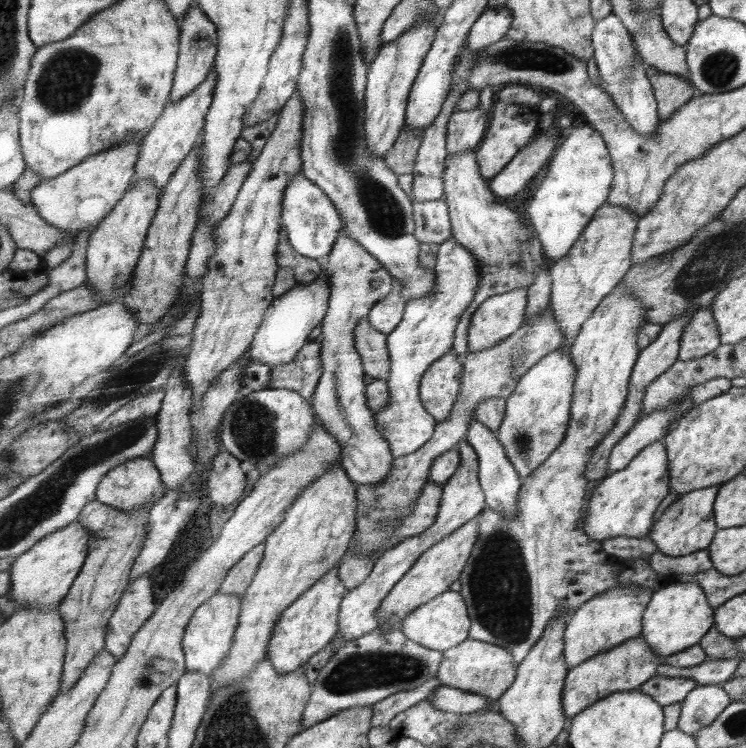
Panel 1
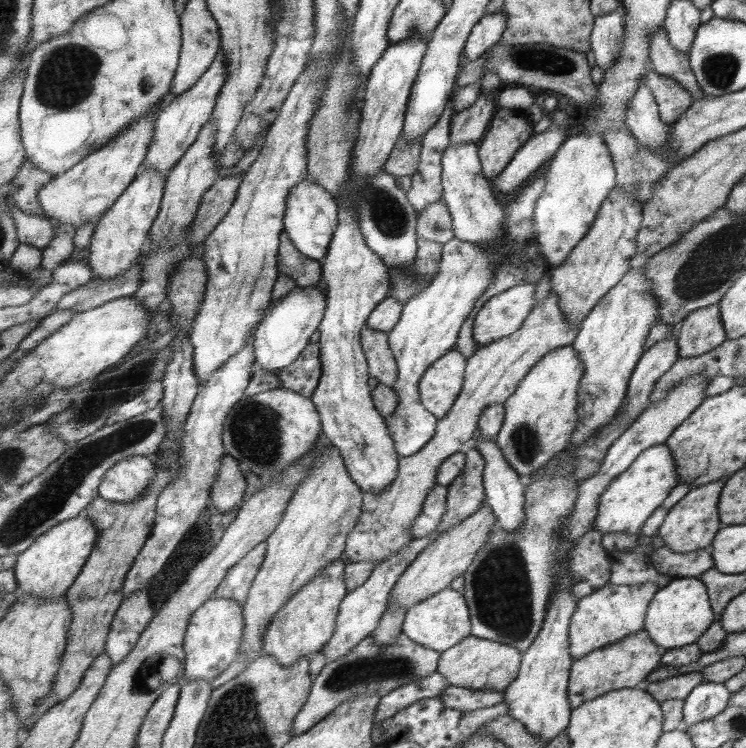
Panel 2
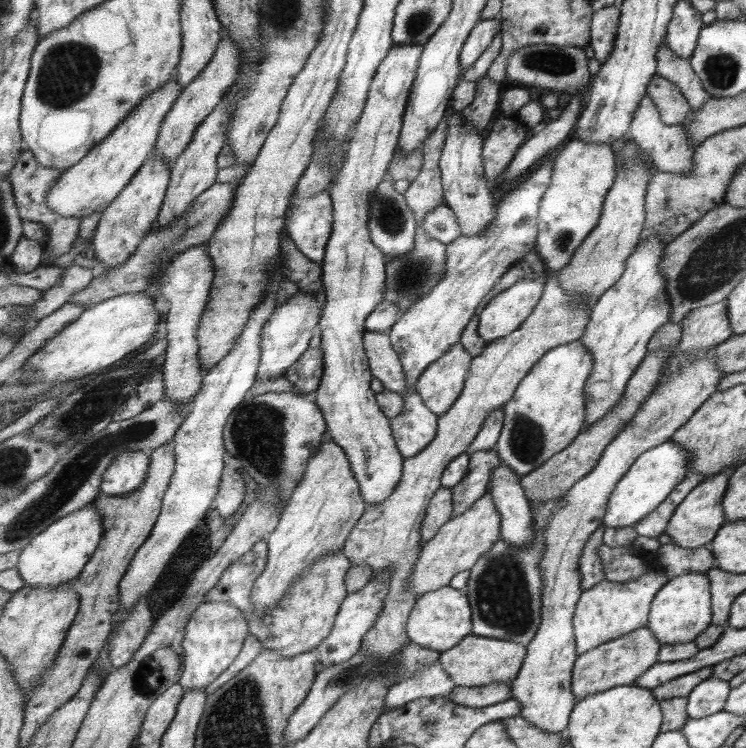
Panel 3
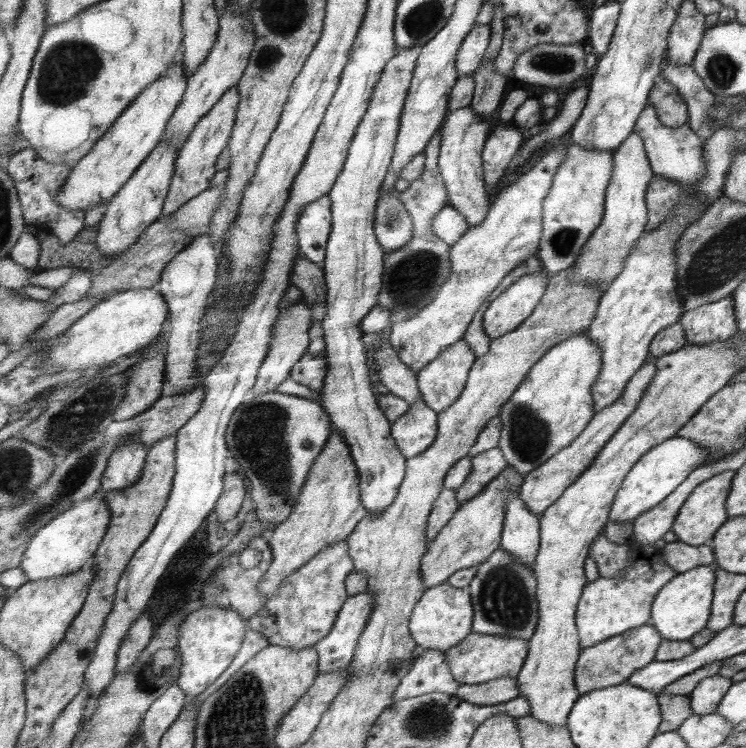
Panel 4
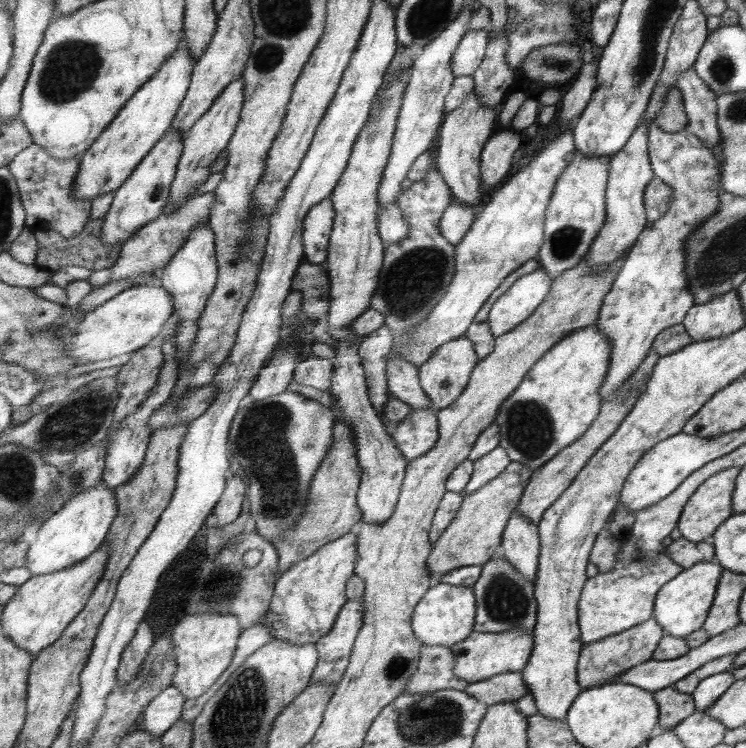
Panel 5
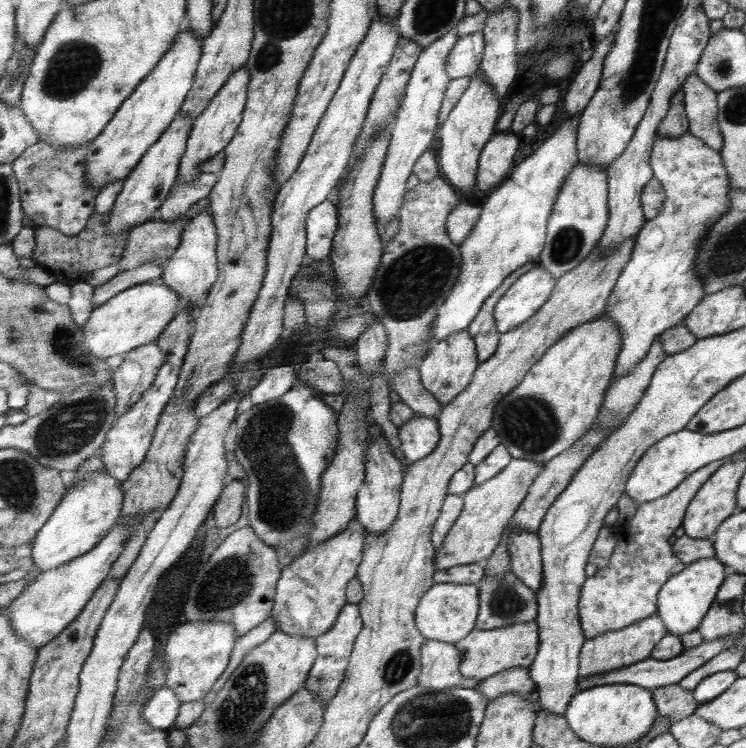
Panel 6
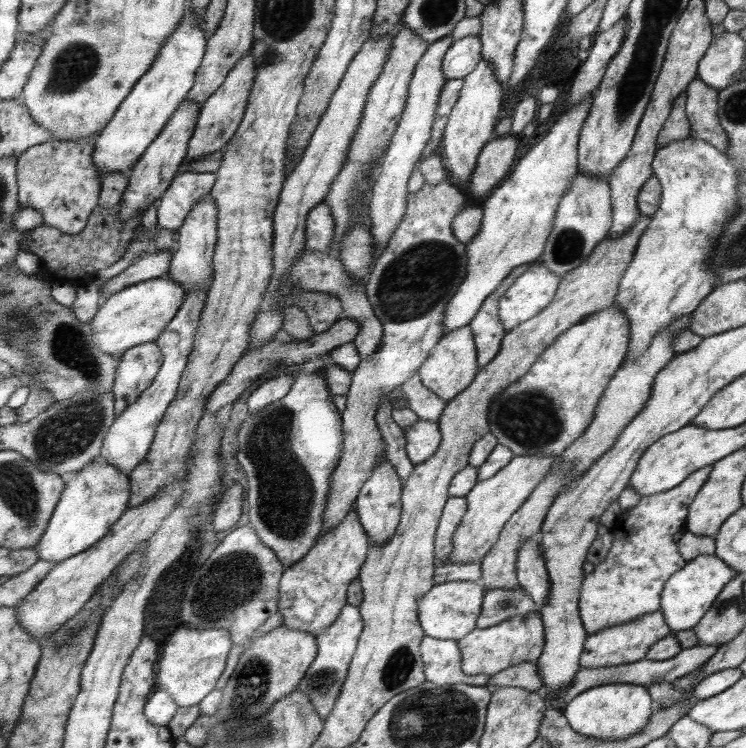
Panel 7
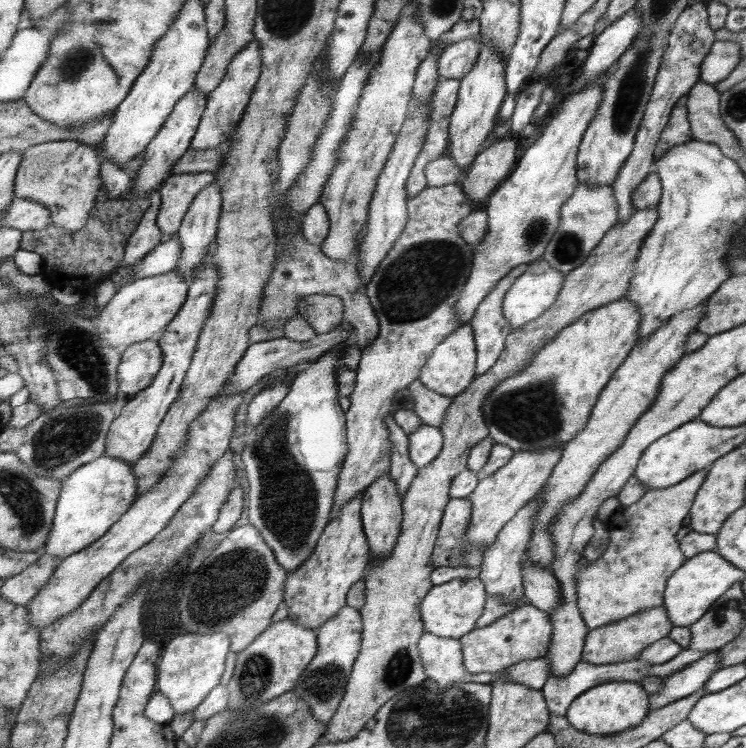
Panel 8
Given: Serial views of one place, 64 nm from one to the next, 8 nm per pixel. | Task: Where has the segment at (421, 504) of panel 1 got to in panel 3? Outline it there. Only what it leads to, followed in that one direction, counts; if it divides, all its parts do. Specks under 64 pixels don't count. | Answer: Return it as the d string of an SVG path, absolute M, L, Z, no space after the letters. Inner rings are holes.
M441 487L436 492L436 496L432 498L429 505L427 517L423 522L423 539L424 543L432 541L442 526L451 520L451 514L455 512L453 506L453 491L451 487Z

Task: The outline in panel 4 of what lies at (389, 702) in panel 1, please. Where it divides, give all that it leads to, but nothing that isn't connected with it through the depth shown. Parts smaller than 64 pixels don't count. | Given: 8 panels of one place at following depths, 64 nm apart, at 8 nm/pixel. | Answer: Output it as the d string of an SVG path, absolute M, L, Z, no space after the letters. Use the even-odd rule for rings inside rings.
M426 649L417 658L412 669L412 673L397 687L394 702L432 692L454 694L461 686L461 683L457 682L451 673L445 650Z

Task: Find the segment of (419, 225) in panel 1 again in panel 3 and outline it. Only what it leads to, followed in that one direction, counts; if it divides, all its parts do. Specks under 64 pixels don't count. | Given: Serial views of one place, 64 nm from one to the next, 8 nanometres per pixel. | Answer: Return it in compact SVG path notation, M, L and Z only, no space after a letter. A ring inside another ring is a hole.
M447 204L437 206L422 222L426 233L445 244L451 244L462 235L457 213Z

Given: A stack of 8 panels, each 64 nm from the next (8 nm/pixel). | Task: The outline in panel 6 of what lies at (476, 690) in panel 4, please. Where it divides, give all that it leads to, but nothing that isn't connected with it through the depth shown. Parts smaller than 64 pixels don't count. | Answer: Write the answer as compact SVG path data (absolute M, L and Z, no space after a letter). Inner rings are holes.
M519 666L487 678L485 681L481 681L476 688L490 701L508 692L528 695L530 692L537 690L535 681L531 679L530 667L525 666Z

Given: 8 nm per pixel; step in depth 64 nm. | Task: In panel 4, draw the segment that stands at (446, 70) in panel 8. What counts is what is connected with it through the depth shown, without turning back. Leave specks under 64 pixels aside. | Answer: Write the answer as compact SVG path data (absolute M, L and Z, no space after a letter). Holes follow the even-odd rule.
M476 24L471 29L461 45L460 53L457 54L456 66L461 75L473 75L482 66L491 39L491 25Z

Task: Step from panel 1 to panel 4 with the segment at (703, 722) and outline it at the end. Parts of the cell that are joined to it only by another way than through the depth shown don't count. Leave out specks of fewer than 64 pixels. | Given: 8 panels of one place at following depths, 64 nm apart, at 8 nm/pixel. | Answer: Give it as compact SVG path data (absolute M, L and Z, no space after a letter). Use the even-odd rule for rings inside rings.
M717 674L702 679L688 694L692 714L713 713L716 704L730 686L730 678L721 677Z

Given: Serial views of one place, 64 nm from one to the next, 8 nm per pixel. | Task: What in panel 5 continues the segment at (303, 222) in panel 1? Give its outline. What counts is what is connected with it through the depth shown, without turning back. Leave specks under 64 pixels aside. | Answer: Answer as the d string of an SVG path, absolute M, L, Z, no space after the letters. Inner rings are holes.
M331 198L308 212L304 220L305 260L320 266L326 264L335 221L336 209Z

